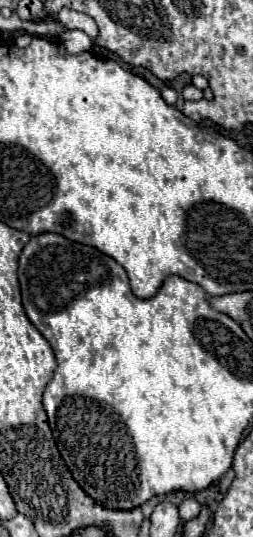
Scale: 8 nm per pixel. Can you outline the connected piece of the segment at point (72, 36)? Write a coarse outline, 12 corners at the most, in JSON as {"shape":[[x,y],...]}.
{"shape":[[68,30],[62,44],[70,54],[90,50],[92,40],[80,30]]}

